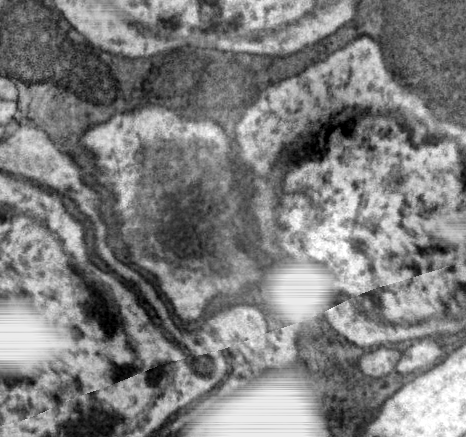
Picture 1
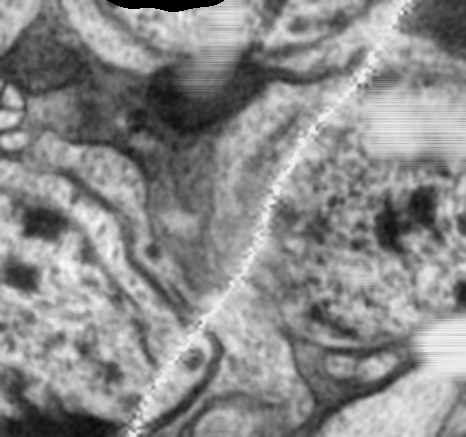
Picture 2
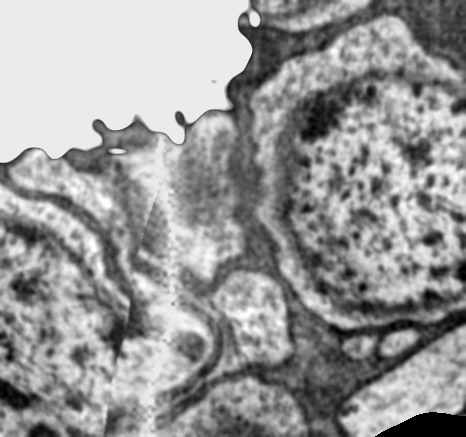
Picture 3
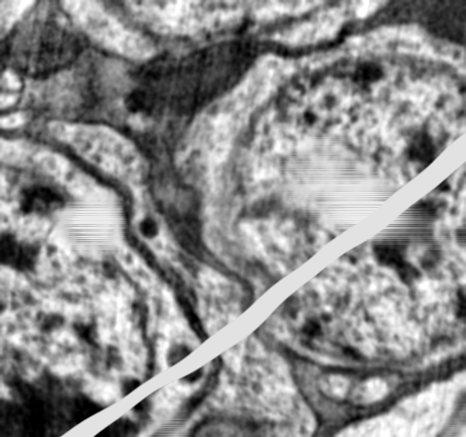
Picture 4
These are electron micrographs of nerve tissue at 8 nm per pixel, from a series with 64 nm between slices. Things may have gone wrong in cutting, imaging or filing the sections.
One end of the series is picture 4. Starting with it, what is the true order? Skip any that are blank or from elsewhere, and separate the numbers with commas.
4, 2, 3, 1

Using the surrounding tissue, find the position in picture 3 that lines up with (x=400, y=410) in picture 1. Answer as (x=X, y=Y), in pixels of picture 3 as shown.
(x=388, y=391)

